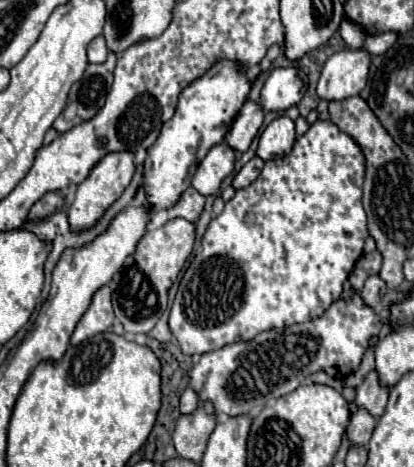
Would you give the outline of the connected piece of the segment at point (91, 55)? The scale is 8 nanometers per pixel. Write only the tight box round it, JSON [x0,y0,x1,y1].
[87,36,107,64]

